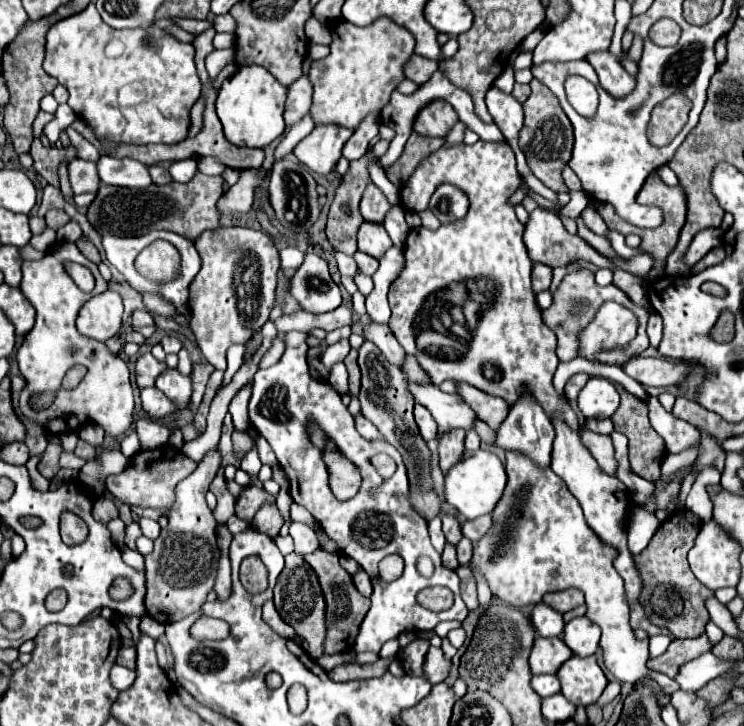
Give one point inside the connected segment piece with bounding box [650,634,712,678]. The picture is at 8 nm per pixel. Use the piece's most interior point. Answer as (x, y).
(680, 651)

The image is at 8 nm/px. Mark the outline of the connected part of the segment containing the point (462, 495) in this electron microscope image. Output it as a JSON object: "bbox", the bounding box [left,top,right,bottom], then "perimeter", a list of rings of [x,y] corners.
{"bbox":[444,450,506,520],"perimeter":[[[488,450],[464,452],[460,462],[452,466],[444,476],[444,498],[458,510],[458,516],[472,520],[484,514],[492,514],[496,502],[500,500],[506,486],[506,470],[500,458]]]}

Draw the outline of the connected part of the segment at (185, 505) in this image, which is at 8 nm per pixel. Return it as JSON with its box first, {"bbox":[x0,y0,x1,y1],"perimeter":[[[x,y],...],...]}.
{"bbox":[144,448,222,624],"perimeter":[[[218,448],[204,454],[198,468],[176,486],[176,502],[170,508],[170,522],[162,534],[154,540],[154,550],[144,556],[146,562],[146,612],[160,624],[178,622],[194,612],[200,612],[208,592],[214,586],[218,568],[218,546],[216,546],[216,520],[204,500],[218,468],[222,454]]]}

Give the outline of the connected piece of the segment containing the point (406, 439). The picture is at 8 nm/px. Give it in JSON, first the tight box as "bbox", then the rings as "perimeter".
{"bbox":[358,342,442,520],"perimeter":[[[364,342],[362,348],[358,350],[358,364],[362,370],[362,388],[360,388],[360,406],[362,414],[380,430],[386,442],[390,442],[404,458],[406,470],[408,470],[408,480],[410,480],[410,504],[412,508],[424,518],[432,520],[442,514],[440,498],[434,492],[434,482],[432,482],[432,466],[430,466],[430,450],[420,436],[412,408],[414,408],[414,396],[408,390],[404,372],[398,366],[392,366],[384,354],[372,342]]]}

